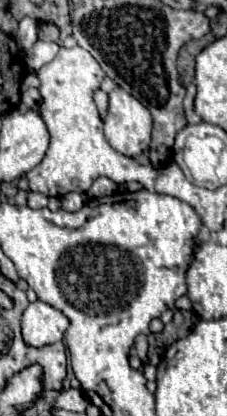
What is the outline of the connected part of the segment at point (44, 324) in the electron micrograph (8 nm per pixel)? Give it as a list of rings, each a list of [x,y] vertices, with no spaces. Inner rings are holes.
[[[36,300],[22,316],[22,338],[30,346],[46,346],[62,340],[62,334],[70,326],[70,320],[46,302]]]

